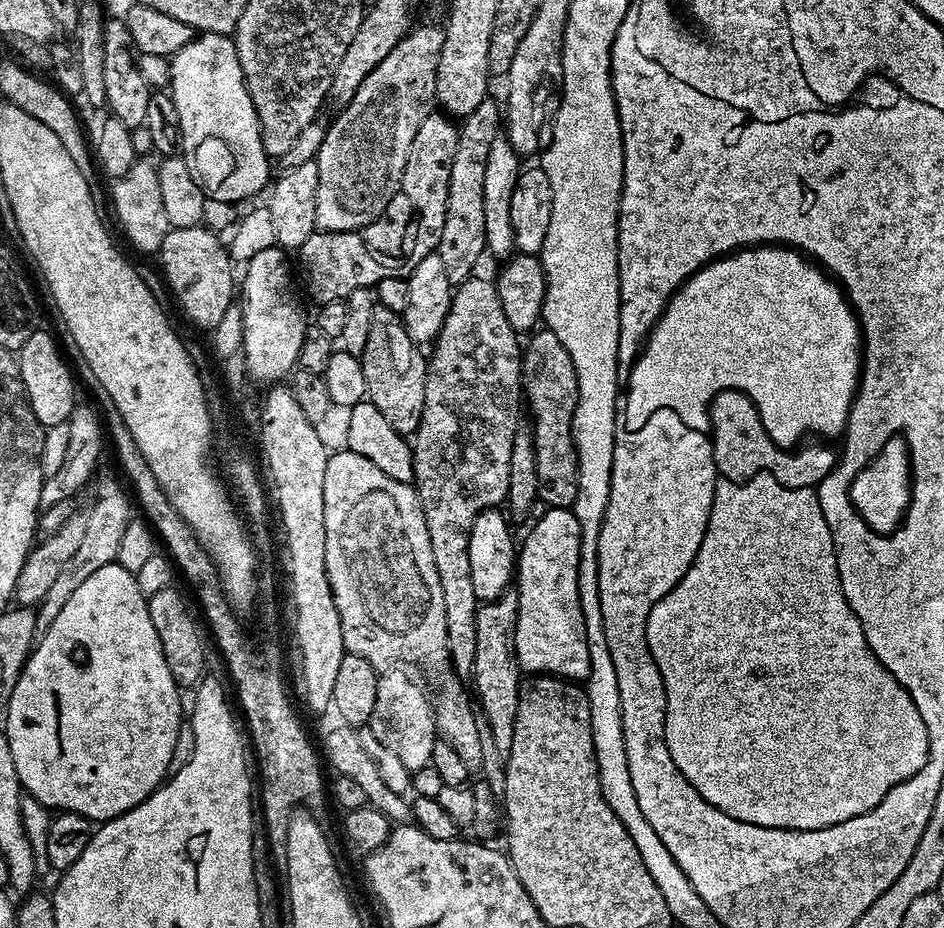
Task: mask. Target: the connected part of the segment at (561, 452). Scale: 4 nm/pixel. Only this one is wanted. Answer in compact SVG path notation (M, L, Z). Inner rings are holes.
M536 330L531 333L532 341L526 344L520 361L520 379L522 396L526 401L526 412L532 415L530 427L534 438L534 466L538 472L538 488L536 494L541 505L548 508L571 508L578 492L578 458L572 437L572 415L578 398L578 378L574 364L570 362L570 354L566 354L564 344L558 342L554 333L547 330Z

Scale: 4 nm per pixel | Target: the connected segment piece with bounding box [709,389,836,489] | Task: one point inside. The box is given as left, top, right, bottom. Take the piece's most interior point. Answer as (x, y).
(742, 445)

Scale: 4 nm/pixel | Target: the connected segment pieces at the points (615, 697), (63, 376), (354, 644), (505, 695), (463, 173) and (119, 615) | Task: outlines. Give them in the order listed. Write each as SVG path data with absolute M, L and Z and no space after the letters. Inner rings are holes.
M603 629L600 636L592 637L592 632L586 632L586 642L590 650L590 670L586 681L588 705L590 706L590 730L596 737L596 761L598 762L598 778L604 785L602 798L606 798L606 806L614 810L618 822L626 826L626 834L638 846L638 854L647 852L664 852L670 856L670 850L662 846L662 838L654 834L654 826L646 822L646 814L636 808L634 798L634 782L628 777L628 763L626 762L626 742L620 730L622 718L622 698L618 694L618 674L614 674L614 662L610 659L610 648L606 646L606 632Z
M37 330L26 338L26 342L18 349L18 380L24 383L26 407L43 428L67 424L76 409L78 397L78 380L62 351L61 345L50 333Z
M341 450L341 452L336 452L336 451L333 451L333 452L332 452L332 453L331 453L331 455L329 455L329 457L328 457L328 465L327 465L327 466L326 466L326 482L325 482L325 483L324 483L324 525L325 525L325 526L326 526L326 560L325 560L325 562L324 562L324 566L325 566L325 568L326 568L326 578L327 578L327 579L328 579L328 586L329 586L329 588L330 588L330 590L331 590L331 591L332 591L332 598L333 598L333 604L334 604L334 606L335 606L335 607L336 607L336 610L337 610L337 612L338 612L338 618L339 618L339 619L340 619L340 622L341 622L341 624L342 624L342 638L343 638L343 639L344 639L344 647L345 647L345 649L347 649L347 651L348 651L348 652L349 652L349 653L351 653L351 655L353 655L353 656L361 656L361 657L362 657L362 658L366 658L366 659L367 659L367 660L369 660L369 662L370 662L370 663L372 663L372 665L375 665L375 666L381 666L381 664L388 664L388 665L384 665L384 666L392 666L392 665L395 665L395 664L396 664L396 663L397 663L397 662L399 662L399 663L400 663L400 664L401 664L401 665L404 665L404 666L409 666L409 665L408 665L408 664L421 664L421 666L422 666L422 667L424 667L424 668L428 668L428 672L429 672L429 674L430 674L430 675L432 675L432 684L433 684L433 686L434 686L434 687L436 687L436 688L440 688L440 693L438 693L438 694L437 694L437 696L434 696L434 715L435 715L435 718L436 718L436 731L437 731L437 733L438 733L438 736L439 736L439 739L440 739L440 740L441 740L441 741L444 741L444 742L446 742L446 743L448 743L448 744L449 744L449 745L450 745L450 746L452 746L452 747L453 747L453 748L454 748L454 750L456 750L456 751L457 751L457 752L458 752L458 755L459 755L459 757L460 757L460 758L462 758L462 762L464 762L464 763L465 763L465 766L467 766L467 768L468 768L468 769L469 769L469 770L480 770L480 768L481 768L481 766L482 766L482 755L481 755L481 742L480 742L480 739L478 739L478 733L477 733L477 723L476 723L476 722L475 722L475 716L476 716L476 712L475 712L475 711L474 711L474 704L473 704L473 701L472 701L472 700L471 700L471 699L470 699L470 696L469 696L469 700L470 700L470 701L468 701L468 696L467 696L467 694L466 694L466 693L464 693L464 692L460 692L460 687L462 687L462 684L461 684L461 681L460 681L460 680L458 680L458 679L457 679L457 676L456 676L456 675L455 675L455 673L454 673L454 672L453 672L453 670L452 670L452 662L451 662L451 660L449 660L449 658L448 658L448 643L447 643L447 642L446 642L446 606L442 606L442 582L438 582L438 570L434 570L434 554L433 554L433 553L432 553L432 551L431 551L431 550L430 550L430 534L429 534L429 533L428 533L428 531L427 531L427 530L426 530L426 518L425 518L425 517L424 517L424 507L423 507L423 506L422 506L422 505L421 505L421 504L420 504L420 499L419 499L419 498L418 498L418 494L417 494L417 493L416 493L416 490L415 490L415 487L413 487L413 485L412 485L412 484L400 484L400 483L399 483L399 482L398 482L398 481L397 481L397 480L395 480L395 479L394 479L394 478L390 478L390 474L382 474L382 470L378 470L378 466L374 466L374 462L370 462L370 461L369 461L369 460L367 460L367 459L366 459L366 458L362 458L362 454L354 454L354 453L353 453L353 452L349 452L349 451L347 451L347 450Z
M512 590L496 600L481 603L476 610L478 644L474 649L474 670L470 684L476 687L475 699L478 701L479 711L490 724L494 743L502 754L508 753L514 742L514 718L518 714L518 698L522 683L522 669L516 662L514 646L517 618L518 602L515 591Z
M489 98L478 102L478 110L474 114L463 117L458 127L458 150L454 150L454 162L450 162L450 186L446 194L446 218L442 222L442 234L436 243L435 255L442 258L442 266L446 266L453 281L460 282L476 268L480 255L486 249L486 217L482 214L482 174L486 170L486 154L490 150L490 142L498 135L502 124L502 108Z
M115 562L102 566L102 570L90 574L90 578L86 578L86 582L82 582L82 586L74 590L70 602L62 606L58 618L54 618L51 626L39 637L28 661L24 663L24 669L20 671L20 677L14 686L14 694L10 694L10 702L6 709L8 717L2 724L2 731L8 736L10 754L14 754L14 770L18 770L21 789L27 795L34 797L43 808L56 812L82 814L93 822L112 820L115 816L129 812L165 783L169 775L174 746L178 742L178 730L182 723L180 696L182 696L181 689L177 688L170 674L170 666L166 666L166 658L162 654L162 642L158 642L158 630L154 630L154 622L150 622L148 602L142 590L138 590L135 575Z

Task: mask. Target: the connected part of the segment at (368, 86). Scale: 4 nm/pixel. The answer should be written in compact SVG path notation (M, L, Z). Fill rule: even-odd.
M432 24L413 27L366 74L366 82L358 86L358 94L345 108L339 109L336 121L327 125L324 141L318 150L315 162L318 166L318 194L314 206L316 227L321 232L355 232L357 228L376 219L386 210L390 198L400 185L402 174L406 170L406 158L410 154L410 142L414 142L414 134L418 134L418 126L434 111L436 104L436 71L438 58L444 41L444 29Z

